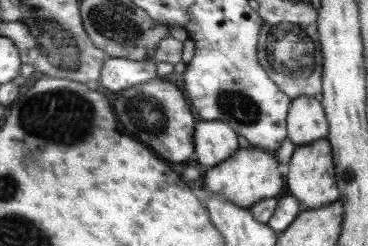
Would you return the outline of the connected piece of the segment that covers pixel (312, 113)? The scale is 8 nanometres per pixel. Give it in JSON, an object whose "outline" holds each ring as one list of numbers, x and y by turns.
{"outline":[[294,98,289,110,289,138,296,146,310,145,329,134,328,116,320,98]]}

